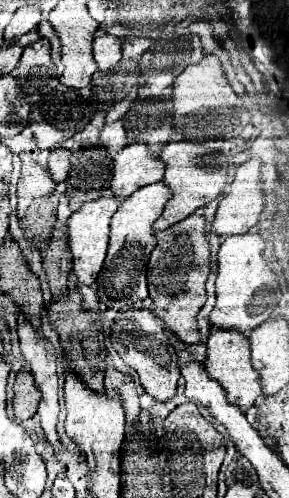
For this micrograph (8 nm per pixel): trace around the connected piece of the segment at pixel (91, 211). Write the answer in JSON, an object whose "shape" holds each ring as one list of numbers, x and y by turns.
{"shape":[[102,196,98,200,92,202,84,202,82,208,78,212,74,212,66,226,68,226,68,248,72,254,72,264,74,264,74,274,78,278,78,282,82,284,92,284,104,264,106,258,106,248,108,248,108,226,110,226,110,218,112,214,118,210,120,200,112,198,112,196]]}

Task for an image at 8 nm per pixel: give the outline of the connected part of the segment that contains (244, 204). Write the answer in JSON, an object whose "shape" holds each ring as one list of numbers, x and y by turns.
{"shape":[[250,160,238,166,234,182,230,186,230,192,220,200,214,222,212,222,212,232,216,236,236,236,236,234,246,234,252,226,256,226,258,216,264,208,264,196,262,196,262,188,258,186,260,182,260,164,258,160]]}

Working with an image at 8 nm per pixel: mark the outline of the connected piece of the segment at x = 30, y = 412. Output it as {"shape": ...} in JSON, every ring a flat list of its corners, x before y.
{"shape":[[26,370,16,374,16,382,14,382,14,400,12,400,12,410,18,422,28,420,34,416,36,406,40,402,40,392,36,390,34,382,32,382,32,374,28,374]]}

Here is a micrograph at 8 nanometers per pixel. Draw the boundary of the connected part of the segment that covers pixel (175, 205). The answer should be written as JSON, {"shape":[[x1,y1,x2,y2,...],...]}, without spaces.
{"shape":[[180,140,180,142,168,142,160,152,160,160,166,166,162,182,172,192,172,198,166,202,162,216,152,224,154,232,170,228,172,224,180,222,184,216,190,216,196,208,206,206,210,200,214,200,218,194,226,190,224,180,226,180,228,162,224,162,220,150,212,150,206,144,192,144,188,140]]}

